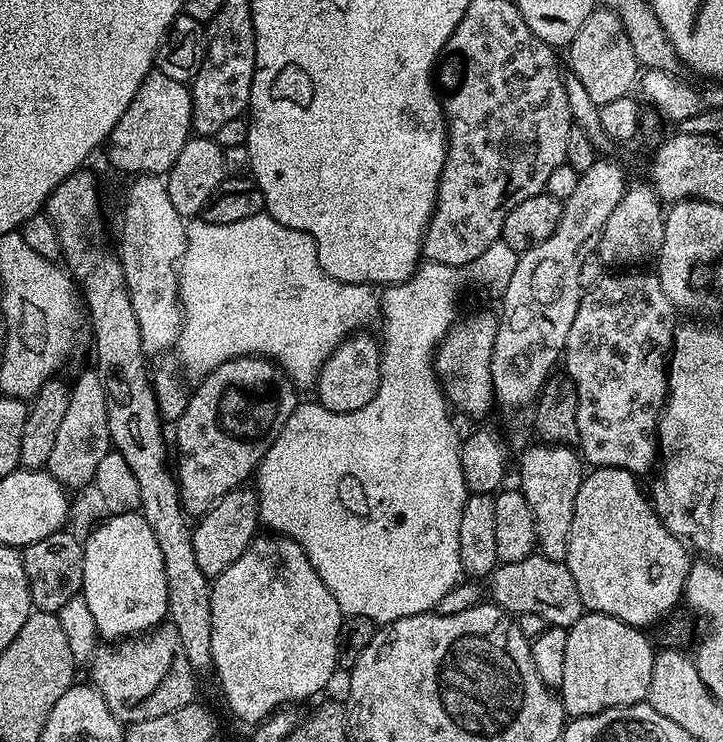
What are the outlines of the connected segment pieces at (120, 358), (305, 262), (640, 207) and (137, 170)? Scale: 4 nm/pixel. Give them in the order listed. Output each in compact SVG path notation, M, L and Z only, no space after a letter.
M88 170L70 174L70 178L63 180L52 191L48 196L46 214L50 218L50 222L56 224L60 254L67 271L79 287L80 284L84 287L84 300L82 296L82 302L83 305L85 302L88 306L88 320L92 323L92 344L96 347L94 370L102 382L110 438L113 449L122 454L122 458L125 458L126 464L133 471L138 490L141 491L139 499L141 516L154 531L154 538L157 539L158 548L162 553L167 586L167 619L178 631L187 661L190 662L193 671L202 674L205 669L212 668L211 631L213 629L213 619L210 613L210 580L209 577L202 574L202 570L198 569L198 562L195 561L192 528L190 524L186 524L188 520L181 506L179 484L176 482L175 475L170 467L170 452L169 449L168 452L166 450L166 440L164 438L166 424L158 410L156 392L152 389L150 379L150 368L144 365L146 357L142 350L142 334L138 330L138 322L134 314L134 306L130 302L124 271L119 259L113 253L111 256L102 245L96 244L96 235L100 232L100 188L96 185L95 178L88 173Z
M261 214L259 216L255 216L254 218L246 218L242 222L230 222L229 224L206 224L203 222L192 222L187 225L188 230L188 245L186 246L186 250L184 251L184 258L180 261L180 298L179 303L182 305L182 323L180 325L180 338L178 341L178 349L180 348L180 360L184 363L184 368L189 372L190 375L196 376L195 378L203 378L208 375L208 373L213 372L218 366L222 366L222 362L226 362L227 360L233 360L234 358L238 358L239 356L263 356L270 360L275 360L277 364L280 365L281 368L284 369L285 372L288 373L288 377L292 379L293 384L297 386L303 386L303 384L308 384L308 386L315 385L316 376L320 373L321 366L326 362L326 358L330 358L330 354L335 348L342 343L345 338L352 333L357 331L356 328L359 324L368 324L372 319L377 319L378 316L378 296L375 291L367 284L343 284L342 282L338 282L334 278L330 278L330 274L326 274L326 270L322 270L322 266L320 265L320 257L322 255L319 248L316 247L316 243L314 242L314 238L312 236L308 236L305 232L299 232L298 230L294 230L293 228L287 228L286 226L282 226L279 224L273 216L269 216L267 214Z
M644 183L627 187L622 201L618 202L602 230L596 255L610 268L626 268L637 265L634 263L648 257L655 257L659 253L665 233L664 217L662 202L651 185Z
M158 70L149 72L138 86L138 94L126 106L122 118L106 141L108 160L120 172L163 177L178 162L182 146L193 135L192 94L188 84L174 82Z

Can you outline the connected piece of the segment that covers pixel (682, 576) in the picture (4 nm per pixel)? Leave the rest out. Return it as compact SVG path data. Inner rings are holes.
M592 468L591 471L585 475L582 486L578 486L578 498L574 498L574 518L570 526L566 563L570 574L574 574L574 582L578 586L578 594L582 598L582 602L587 611L601 612L602 614L613 616L622 622L632 624L636 628L644 630L647 629L647 624L652 624L655 620L661 619L660 621L663 621L665 617L669 615L667 612L670 611L676 603L681 603L684 594L684 583L688 577L690 555L688 556L689 549L686 547L685 541L675 536L668 527L658 519L655 508L653 508L651 503L646 499L645 489L644 492L640 489L640 483L641 481L633 472L618 470L617 468Z

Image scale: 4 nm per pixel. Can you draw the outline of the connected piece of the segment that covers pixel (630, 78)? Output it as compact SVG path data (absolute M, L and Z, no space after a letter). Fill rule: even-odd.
M603 6L597 7L590 14L590 18L586 18L586 22L582 26L582 30L578 30L578 34L567 45L568 60L566 56L566 64L570 67L571 75L578 78L578 82L582 82L586 94L590 94L590 98L595 104L602 105L606 102L614 102L614 98L622 98L629 95L637 87L638 73L641 71L640 63L634 58L634 50L630 46L630 38L626 38L626 30L622 26L622 22L618 18L618 14L614 14L610 9Z

